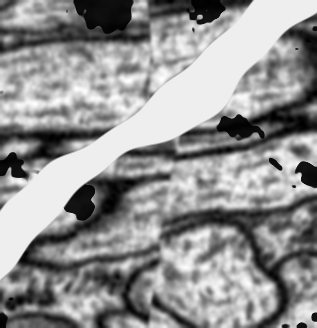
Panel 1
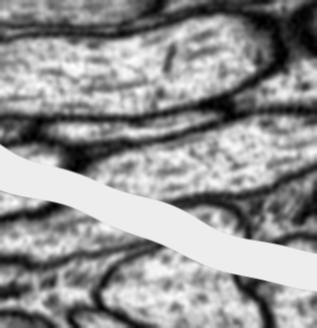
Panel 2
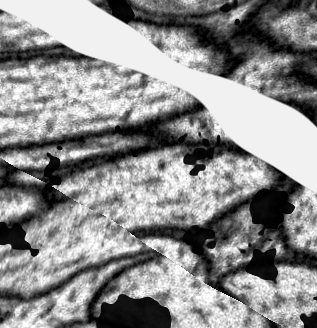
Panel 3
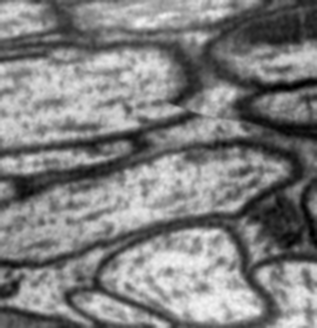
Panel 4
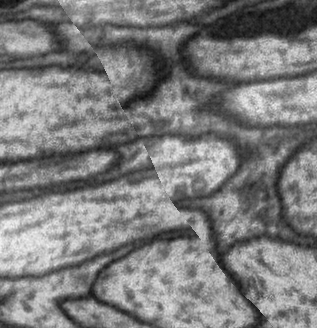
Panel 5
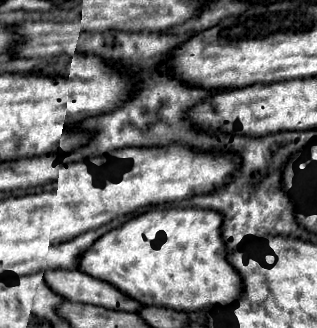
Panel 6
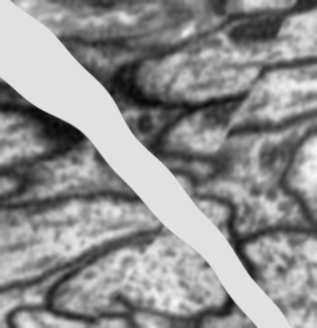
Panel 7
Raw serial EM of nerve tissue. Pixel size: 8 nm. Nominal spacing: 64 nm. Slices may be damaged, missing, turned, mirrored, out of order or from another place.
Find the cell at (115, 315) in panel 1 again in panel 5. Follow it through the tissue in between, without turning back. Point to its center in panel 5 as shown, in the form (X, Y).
(87, 312)

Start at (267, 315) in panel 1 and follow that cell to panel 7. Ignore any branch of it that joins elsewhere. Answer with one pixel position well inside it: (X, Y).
(165, 267)

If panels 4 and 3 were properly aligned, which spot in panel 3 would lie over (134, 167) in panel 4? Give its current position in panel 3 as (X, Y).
(100, 166)

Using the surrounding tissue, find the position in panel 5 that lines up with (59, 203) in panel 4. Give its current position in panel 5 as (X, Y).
(57, 212)

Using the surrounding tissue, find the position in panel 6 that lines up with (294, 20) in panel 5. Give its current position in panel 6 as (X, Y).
(306, 20)

